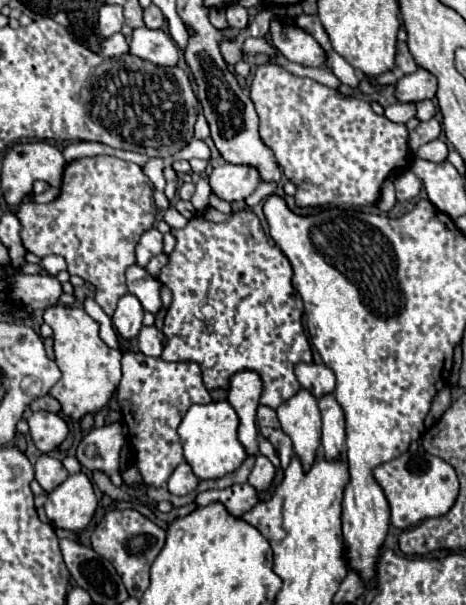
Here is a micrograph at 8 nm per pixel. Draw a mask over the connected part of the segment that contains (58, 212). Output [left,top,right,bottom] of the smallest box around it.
[17,156,157,316]

